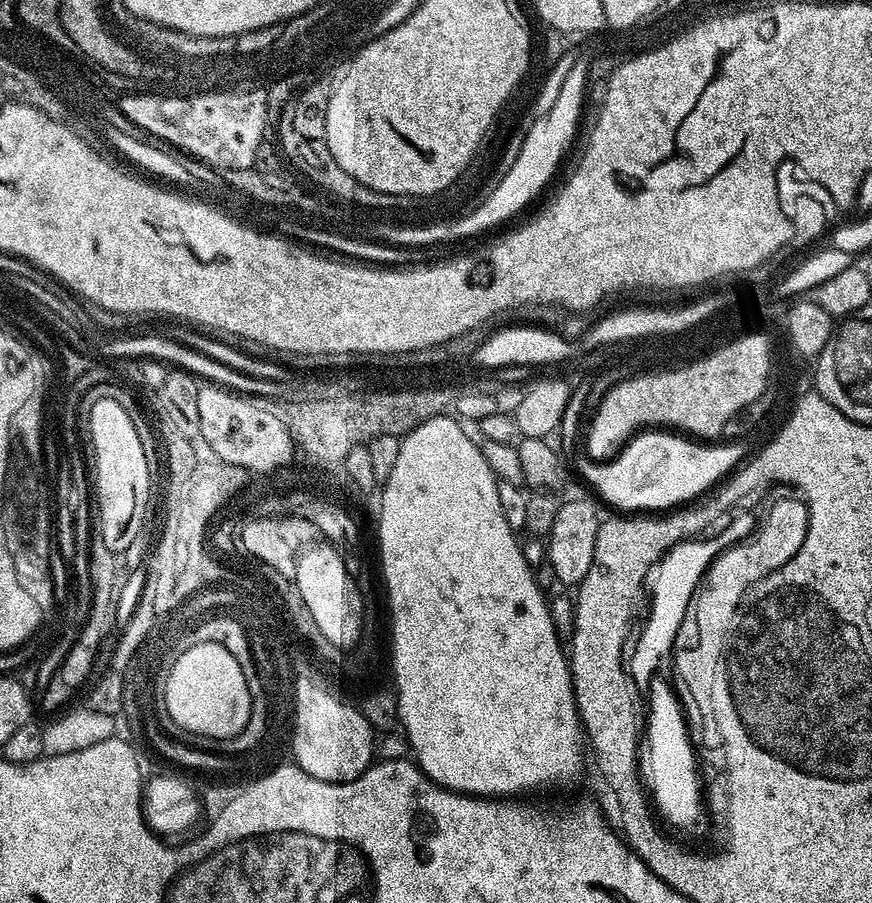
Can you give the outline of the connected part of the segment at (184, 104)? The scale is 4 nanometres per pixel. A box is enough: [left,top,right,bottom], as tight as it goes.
[124,93,264,174]

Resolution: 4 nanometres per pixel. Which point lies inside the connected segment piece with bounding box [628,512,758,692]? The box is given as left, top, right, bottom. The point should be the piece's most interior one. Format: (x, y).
(673, 582)

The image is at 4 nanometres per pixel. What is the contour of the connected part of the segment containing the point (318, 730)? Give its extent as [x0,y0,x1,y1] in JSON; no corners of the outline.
[296,684,374,784]

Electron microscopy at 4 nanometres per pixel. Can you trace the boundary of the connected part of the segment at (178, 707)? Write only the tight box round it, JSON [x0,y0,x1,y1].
[165,642,252,740]

